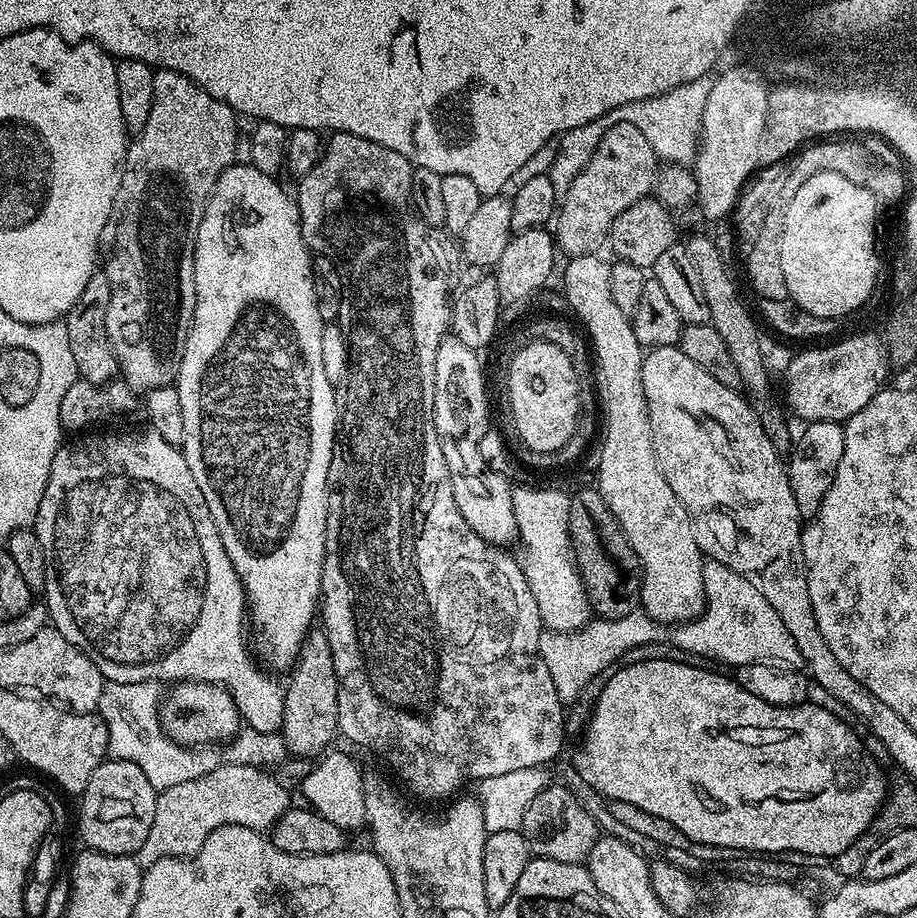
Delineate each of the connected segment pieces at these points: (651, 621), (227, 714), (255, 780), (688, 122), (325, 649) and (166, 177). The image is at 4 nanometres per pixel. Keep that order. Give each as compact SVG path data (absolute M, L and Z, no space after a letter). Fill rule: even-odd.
M705 559L702 582L704 583L704 610L696 619L686 620L682 624L675 626L660 624L654 618L650 618L647 612L637 610L617 620L589 619L579 632L541 631L537 651L546 662L546 668L554 681L554 690L558 690L558 698L563 704L572 706L572 703L583 694L584 687L595 676L603 677L613 665L623 661L628 650L636 646L645 646L647 643L670 642L681 650L695 652L704 657L705 661L721 660L722 663L729 664L729 666L753 664L759 660L779 662L784 666L796 666L801 663L798 646L794 644L794 638L790 638L790 630L782 626L782 618L778 618L774 606L770 606L770 602L762 598L762 594L752 585L749 577L742 575L741 572L730 570L730 566L722 566L722 562Z
M179 681L171 688L161 703L160 724L176 744L200 748L227 743L239 735L242 727L240 711L225 688L204 681Z
M221 762L210 774L202 774L202 778L194 778L190 782L182 782L179 786L170 786L159 793L154 806L154 822L150 826L150 834L146 834L146 842L142 842L138 853L141 865L147 866L158 862L164 856L182 856L191 858L210 838L214 830L222 826L246 826L257 830L271 829L272 825L282 818L289 809L289 789L283 788L272 776L267 776L264 768L255 768L249 764Z
M711 75L703 76L694 82L686 82L682 86L678 86L674 90L670 90L661 96L642 98L638 102L630 102L626 106L618 106L614 111L607 112L604 119L586 122L586 126L578 126L574 130L564 133L563 136L559 137L560 149L558 150L558 156L547 173L550 182L554 182L557 193L563 194L568 191L568 188L574 182L574 178L578 178L578 174L590 162L590 158L596 155L596 148L602 142L604 135L616 124L636 124L638 130L642 130L642 134L646 134L646 138L650 142L654 154L661 161L669 164L691 165L696 159L697 148L700 146L703 111L706 110L707 99L710 98L713 81Z
M313 626L308 629L290 675L292 675L292 681L287 681L286 684L284 721L280 732L293 757L316 756L321 751L320 756L329 747L327 744L332 739L337 739L340 727L338 722L338 686L340 683L334 670L330 638L324 633L323 627Z
M169 68L153 71L152 77L154 78L154 102L150 106L150 118L146 118L146 126L142 126L142 130L135 133L134 139L128 145L128 152L124 155L122 178L112 203L110 218L106 222L104 233L100 236L102 271L108 275L108 281L110 282L110 310L106 310L108 340L111 342L116 355L119 375L124 383L129 384L132 391L137 394L146 394L155 388L169 387L180 372L186 338L192 328L192 311L196 305L196 292L184 292L184 244L196 244L198 226L202 222L212 191L216 189L216 183L220 181L221 174L231 164L237 163L236 142L238 133L236 133L236 120L238 121L238 116L237 113L233 112L230 105L214 98L206 90L202 90L202 86L198 86L190 78L186 78L180 72L175 72Z

